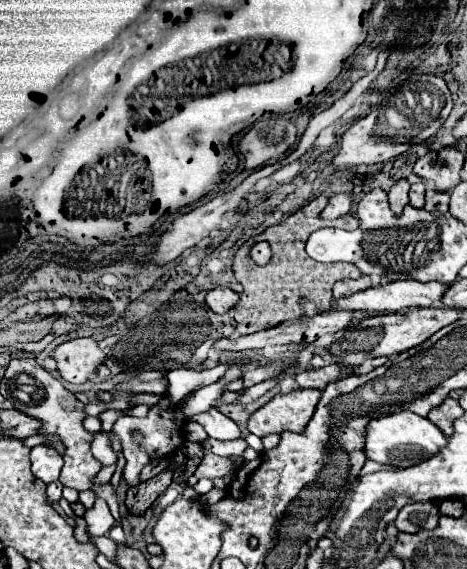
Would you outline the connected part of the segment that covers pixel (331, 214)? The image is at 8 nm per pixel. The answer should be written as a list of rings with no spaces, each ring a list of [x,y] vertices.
[[[335,195],[327,201],[325,209],[321,211],[321,217],[325,219],[335,219],[343,213],[349,213],[351,211],[351,197],[349,195]]]

